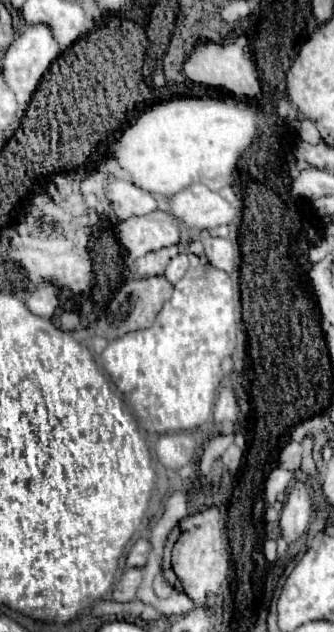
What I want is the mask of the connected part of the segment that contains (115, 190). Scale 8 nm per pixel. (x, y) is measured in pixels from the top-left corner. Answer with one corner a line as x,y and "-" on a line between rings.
109,177
105,181
105,195
119,219
127,219
133,215
143,215
159,209
151,193
117,177

